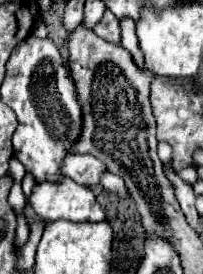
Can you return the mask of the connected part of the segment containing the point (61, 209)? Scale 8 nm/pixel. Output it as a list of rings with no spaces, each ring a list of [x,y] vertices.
[[[65,177],[59,185],[57,183],[37,183],[31,193],[31,205],[35,213],[45,221],[89,221],[99,223],[105,221],[105,211],[97,203],[91,189],[75,183],[73,179]]]

